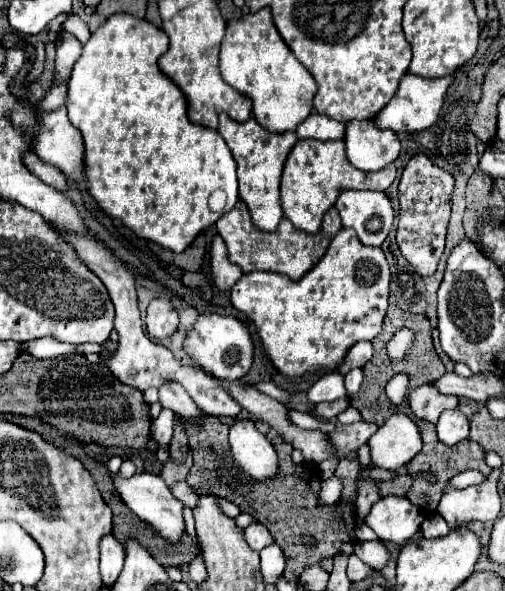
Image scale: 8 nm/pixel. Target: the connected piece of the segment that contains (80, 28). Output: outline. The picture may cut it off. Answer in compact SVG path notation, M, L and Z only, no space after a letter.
M70 16L70 18L66 18L66 22L64 22L64 28L66 30L70 30L82 44L86 44L88 42L88 38L90 38L90 30L88 30L88 26L80 20L80 16Z

